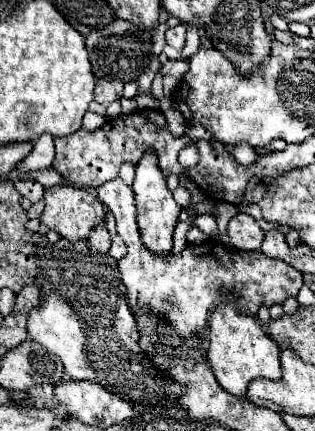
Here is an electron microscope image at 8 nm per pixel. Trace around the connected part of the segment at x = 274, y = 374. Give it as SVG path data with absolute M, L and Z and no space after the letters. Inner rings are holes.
M229 303L217 305L209 317L207 357L219 385L237 397L245 397L247 383L251 379L279 379L279 345L263 331L257 317L247 315Z

